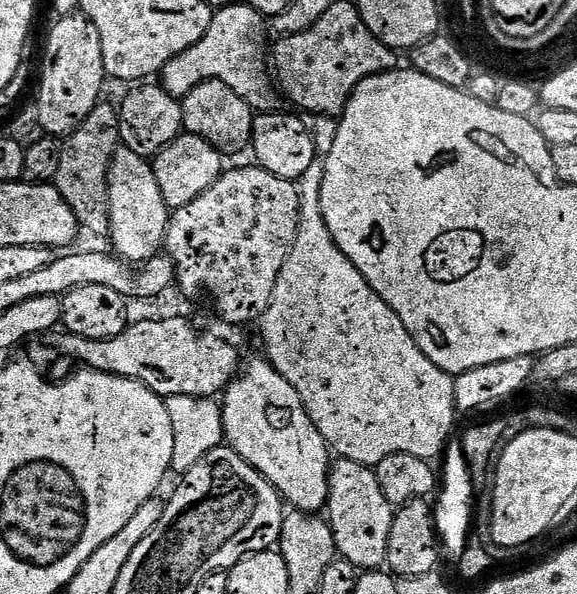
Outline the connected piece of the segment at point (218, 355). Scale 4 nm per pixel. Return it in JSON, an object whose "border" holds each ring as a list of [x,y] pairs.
{"border":[[[142,319],[139,323],[131,322],[124,329],[124,333],[111,339],[85,339],[69,333],[58,334],[47,333],[29,348],[31,349],[29,358],[34,366],[48,375],[50,371],[49,378],[54,381],[67,378],[75,368],[81,365],[87,371],[99,371],[131,379],[152,389],[152,393],[163,397],[187,395],[192,398],[209,399],[221,396],[240,370],[238,351],[228,340],[221,339],[218,335],[201,335],[186,319]]]}

